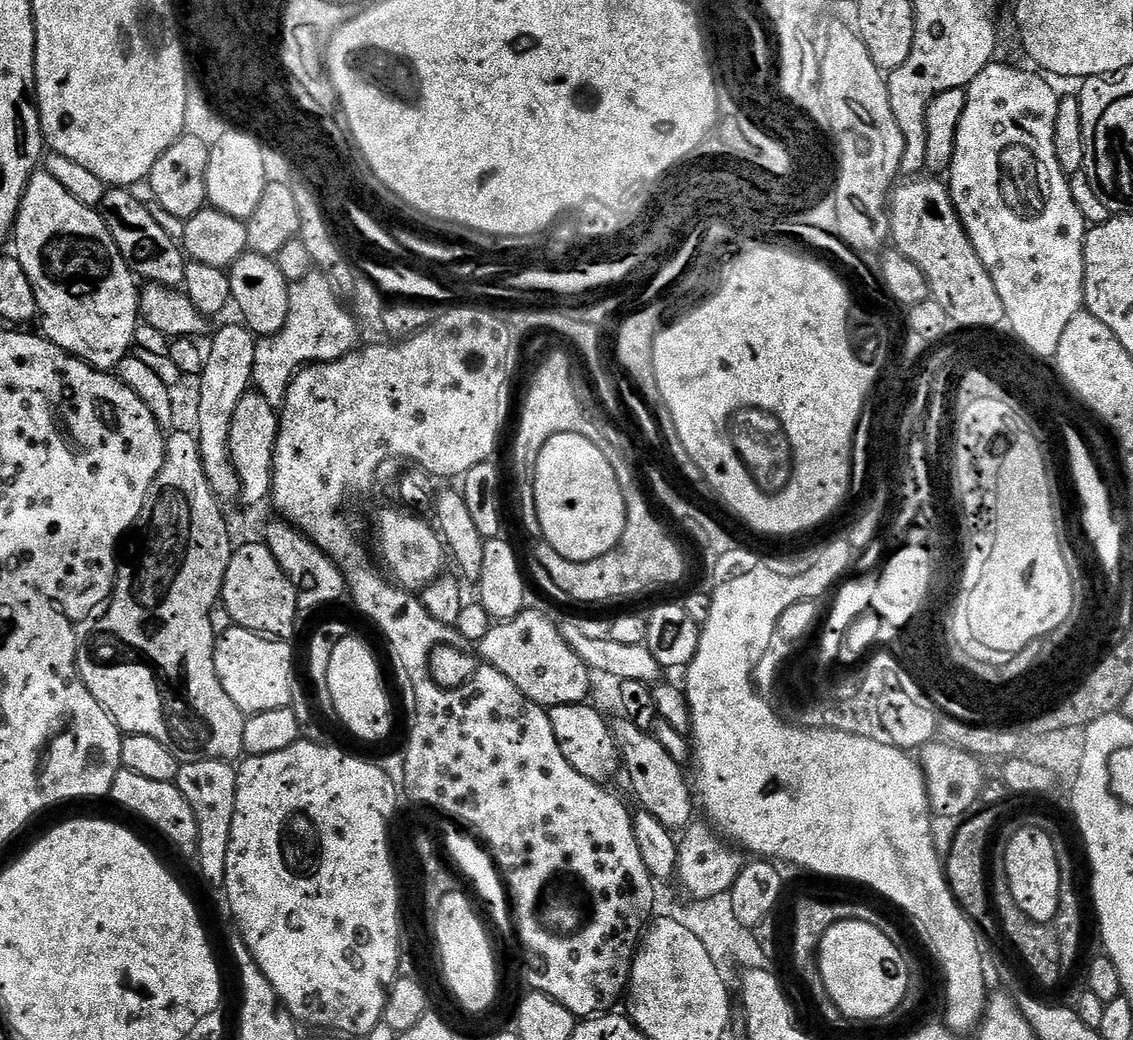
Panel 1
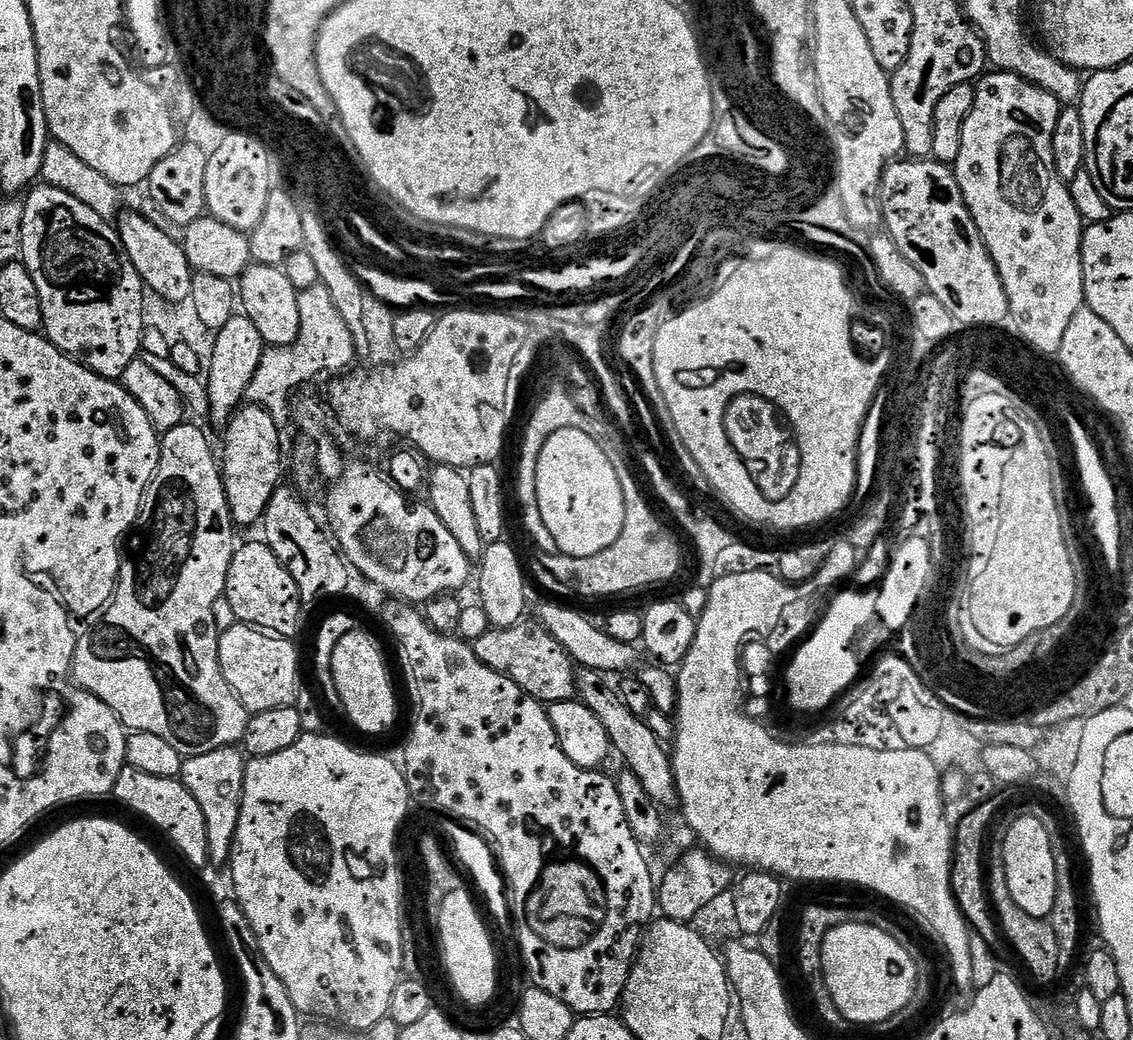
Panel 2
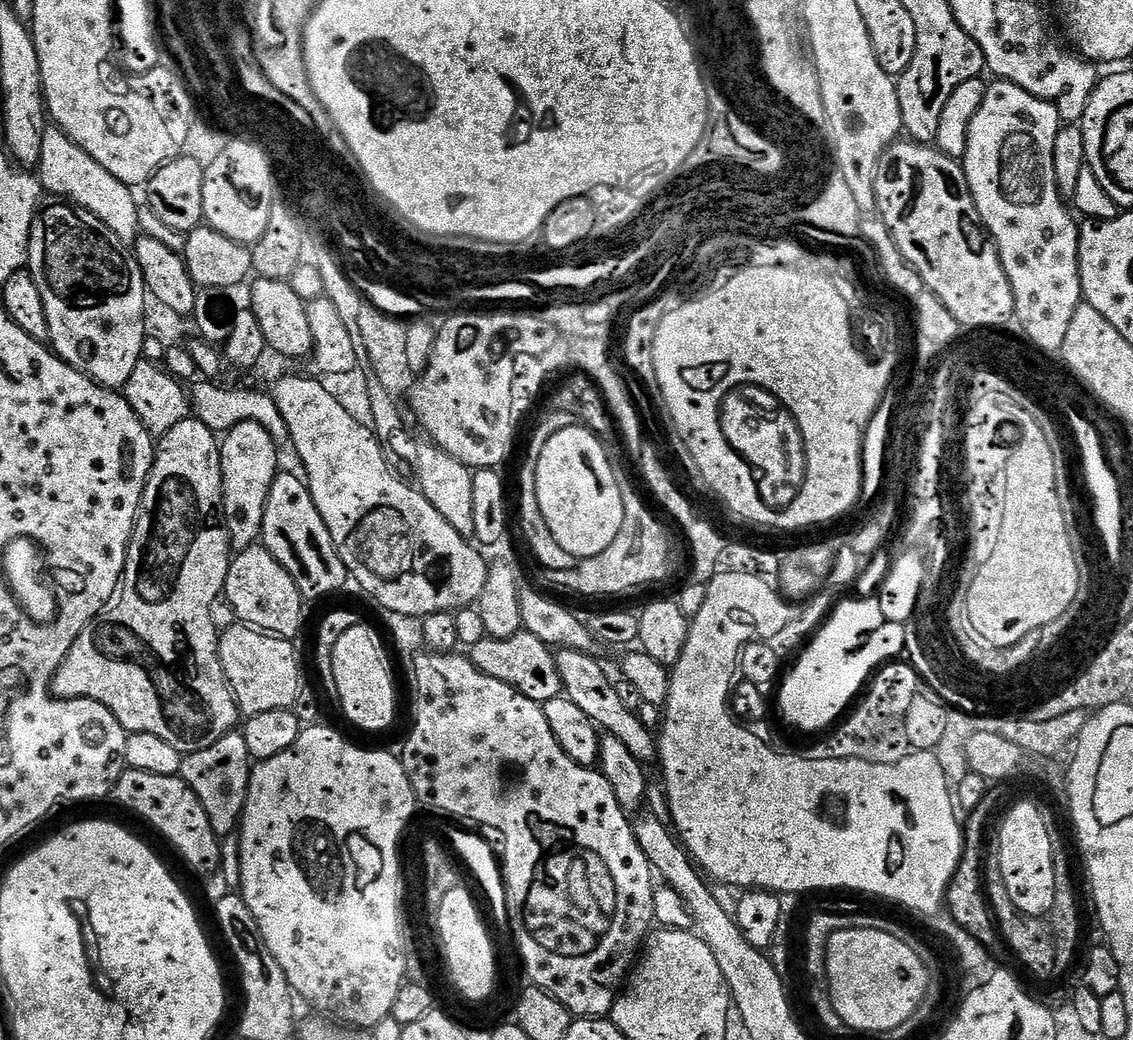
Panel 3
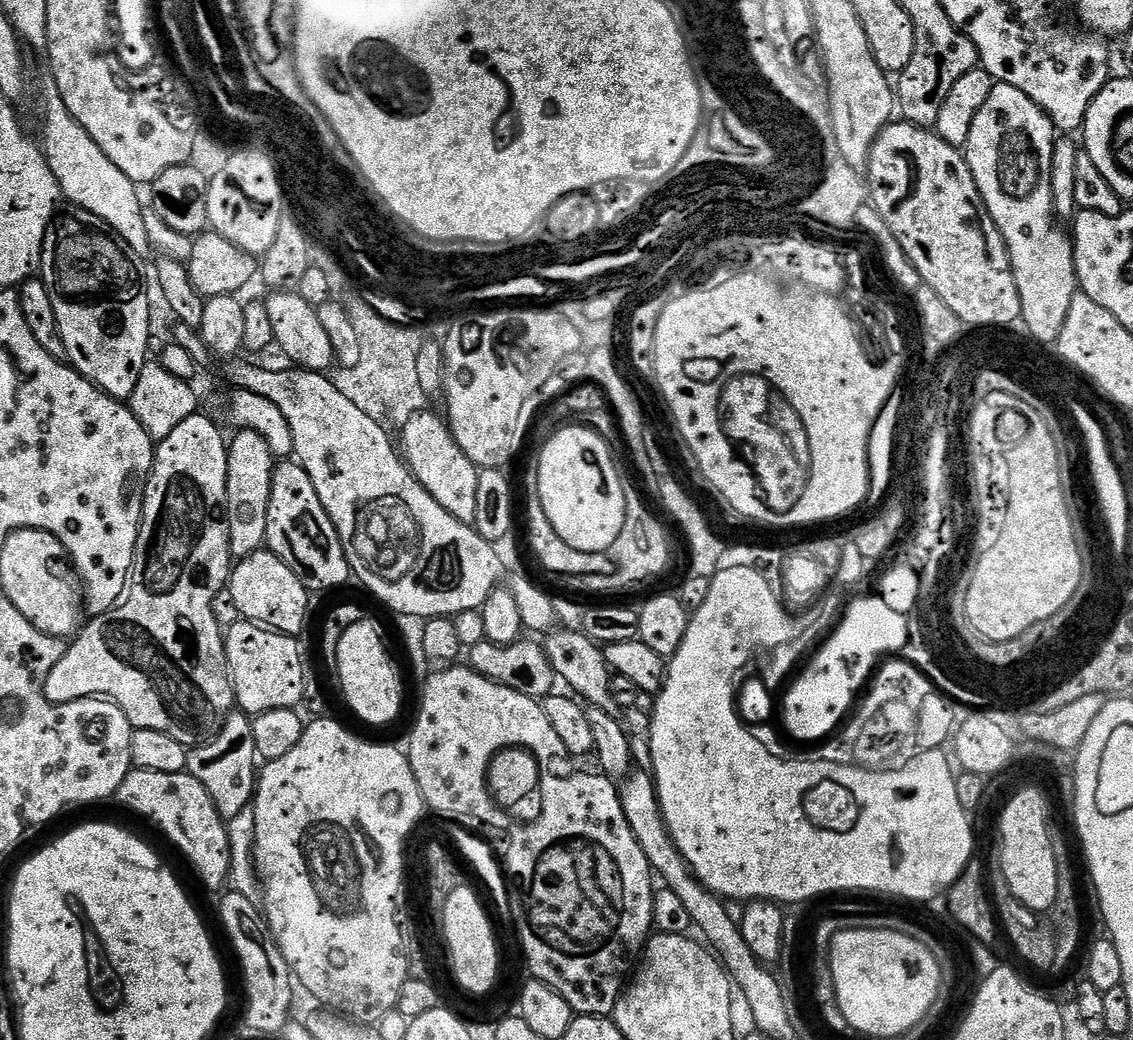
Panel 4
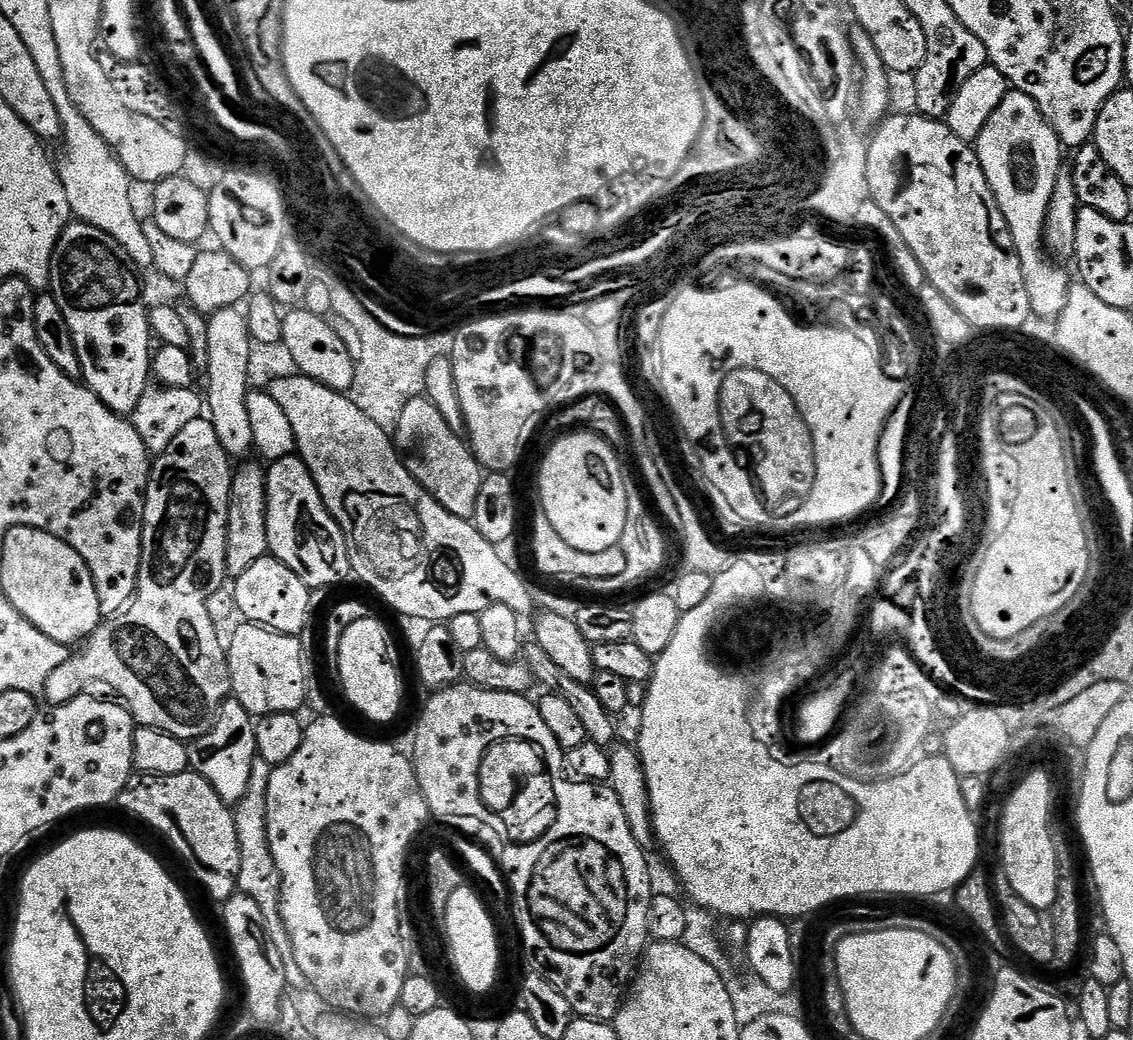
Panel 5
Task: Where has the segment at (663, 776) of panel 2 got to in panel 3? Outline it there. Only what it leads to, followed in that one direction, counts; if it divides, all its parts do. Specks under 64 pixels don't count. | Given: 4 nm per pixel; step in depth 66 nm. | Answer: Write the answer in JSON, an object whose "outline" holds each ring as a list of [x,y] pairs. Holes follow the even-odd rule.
{"outline":[[[561,648],[556,652],[556,665],[564,686],[563,695],[570,702],[574,702],[574,706],[578,706],[578,710],[582,710],[586,718],[594,721],[597,729],[622,738],[634,758],[642,762],[655,761],[658,756],[658,740],[653,729],[647,728],[637,713],[626,710],[622,698],[618,698],[617,681],[608,677],[607,670],[595,660],[596,658],[595,655],[569,648]]]}

